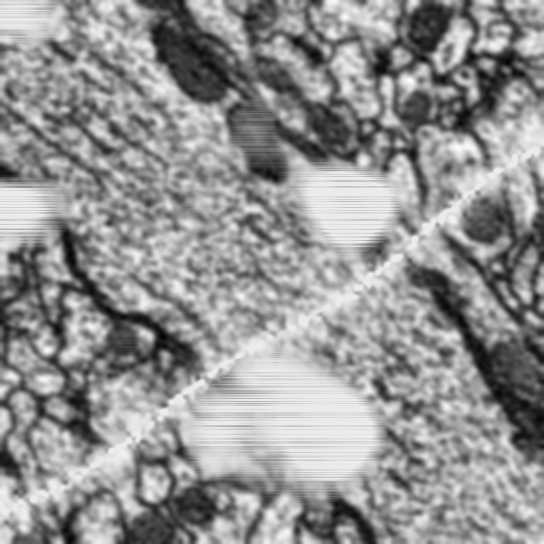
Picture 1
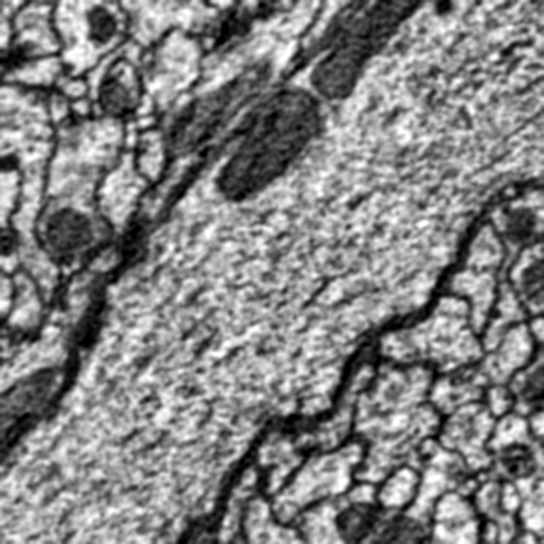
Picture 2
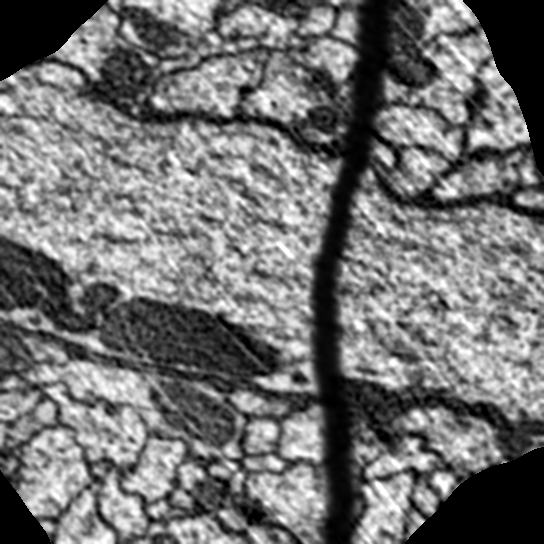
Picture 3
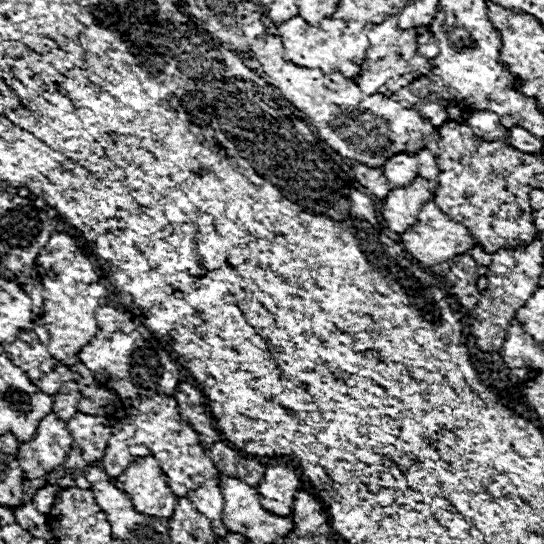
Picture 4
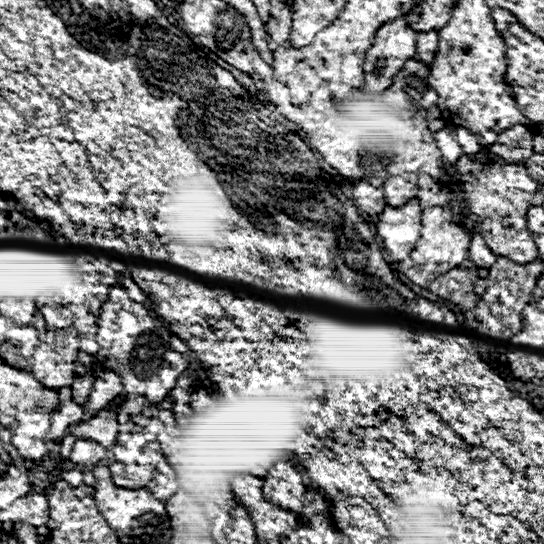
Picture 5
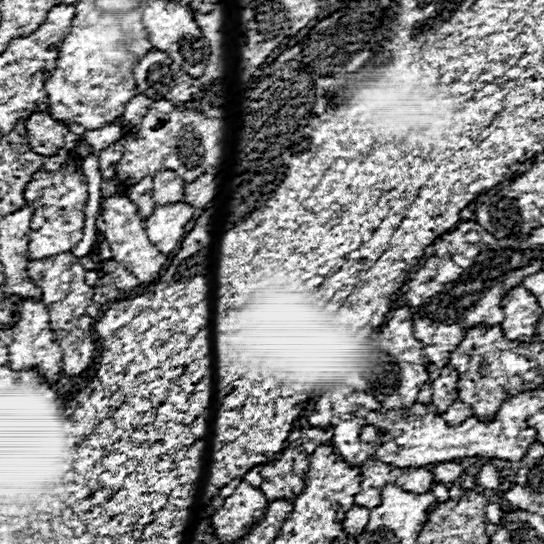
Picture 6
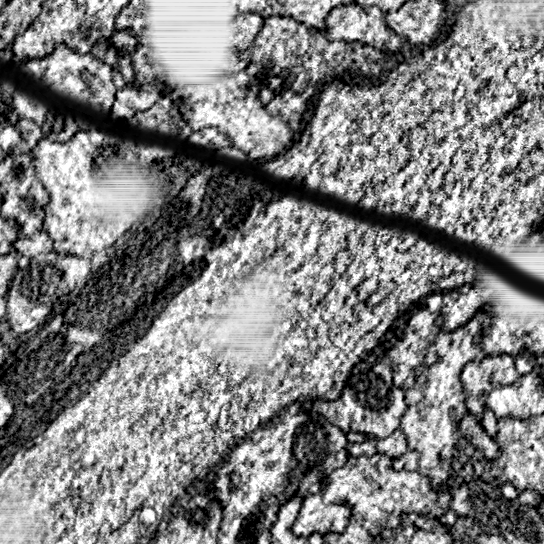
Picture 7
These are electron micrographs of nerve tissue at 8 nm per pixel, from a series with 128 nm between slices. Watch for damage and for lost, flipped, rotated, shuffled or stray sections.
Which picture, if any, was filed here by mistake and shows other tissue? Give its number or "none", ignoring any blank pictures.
none

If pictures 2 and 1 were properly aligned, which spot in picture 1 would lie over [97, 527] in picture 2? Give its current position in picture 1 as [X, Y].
[456, 521]

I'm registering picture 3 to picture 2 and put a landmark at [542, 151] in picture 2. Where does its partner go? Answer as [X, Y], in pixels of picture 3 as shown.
[46, 94]

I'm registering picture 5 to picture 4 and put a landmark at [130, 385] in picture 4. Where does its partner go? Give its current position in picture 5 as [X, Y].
[133, 367]

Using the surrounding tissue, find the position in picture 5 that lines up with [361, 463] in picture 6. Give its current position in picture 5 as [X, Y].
[169, 447]

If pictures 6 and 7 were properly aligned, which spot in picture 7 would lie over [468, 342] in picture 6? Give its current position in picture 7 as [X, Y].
[340, 473]

